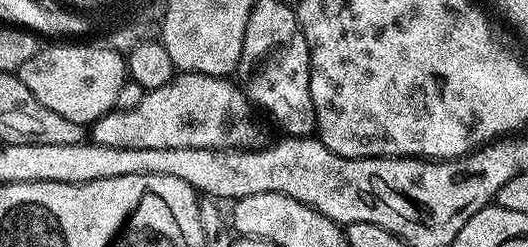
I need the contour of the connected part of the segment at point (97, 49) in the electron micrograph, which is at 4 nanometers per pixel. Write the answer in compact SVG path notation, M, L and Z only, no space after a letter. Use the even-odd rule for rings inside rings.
M106 44L100 46L44 45L17 71L19 78L49 108L85 128L117 107L117 92L128 81L127 64L120 51Z

